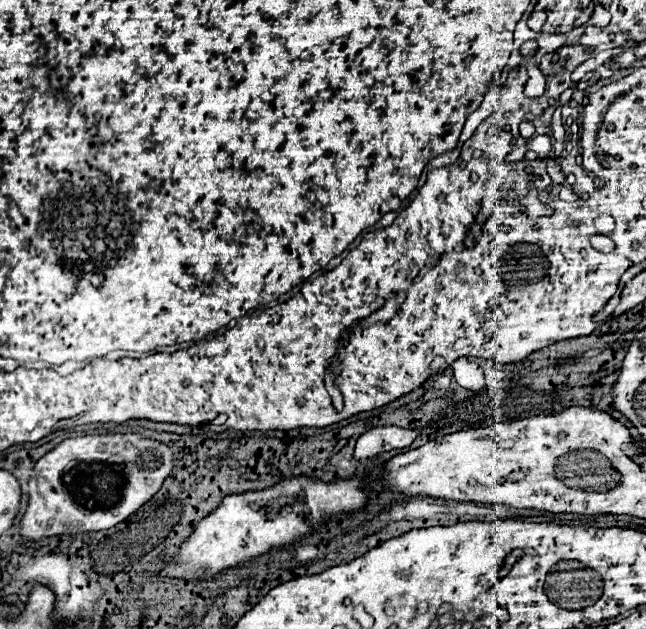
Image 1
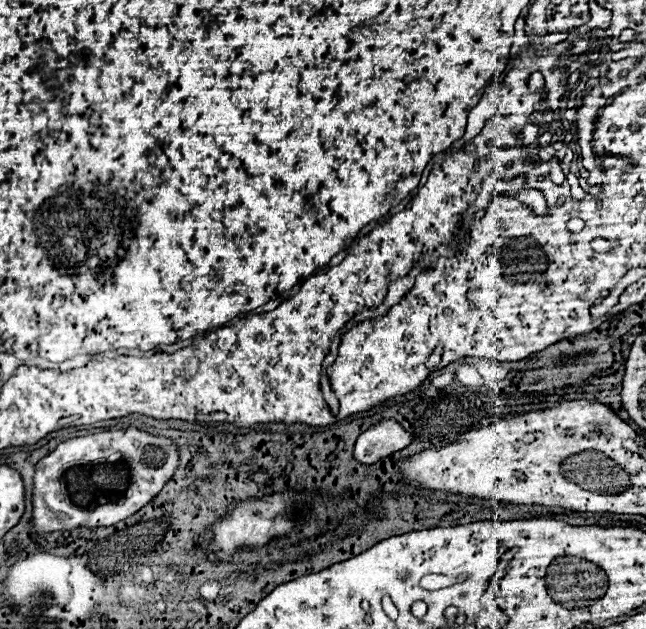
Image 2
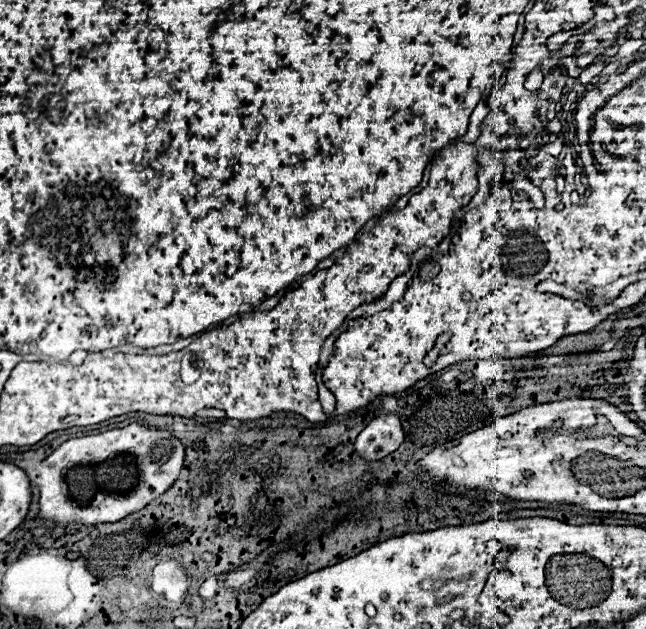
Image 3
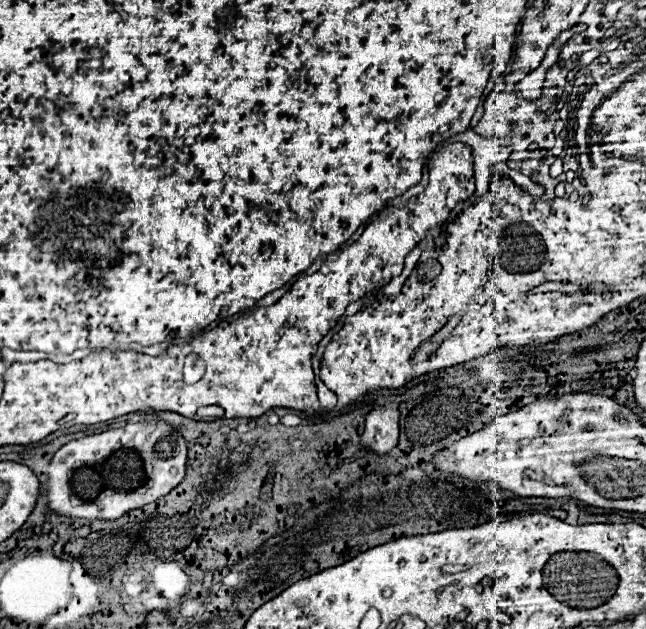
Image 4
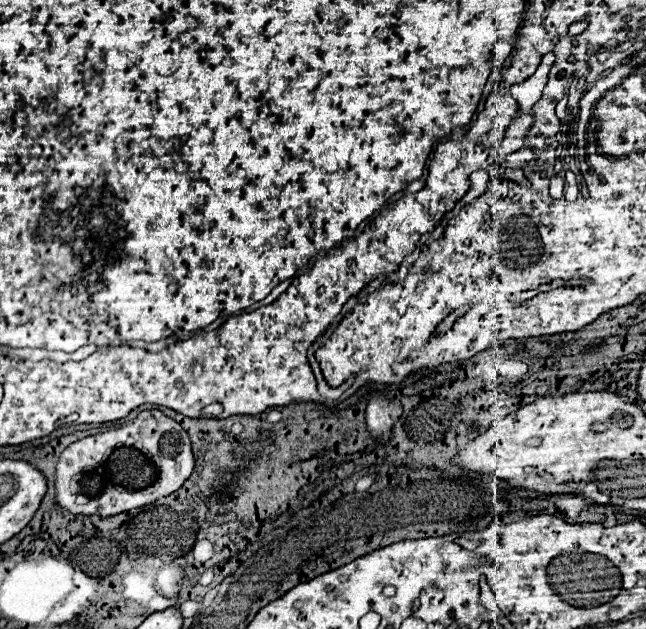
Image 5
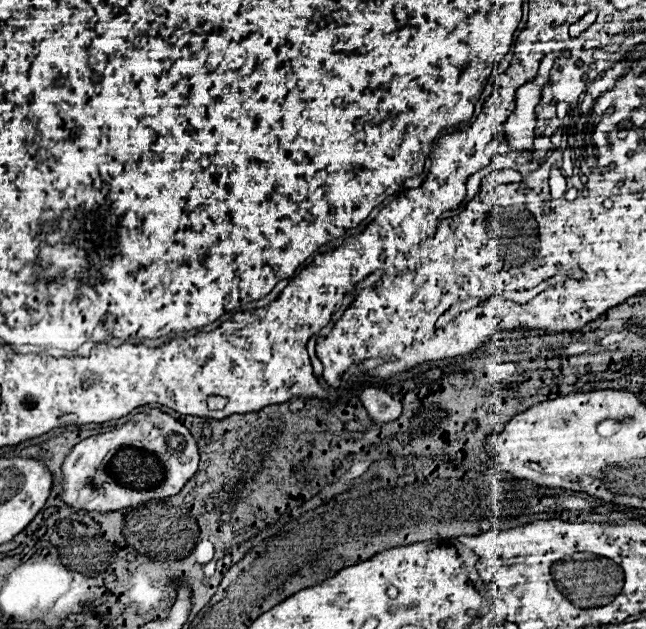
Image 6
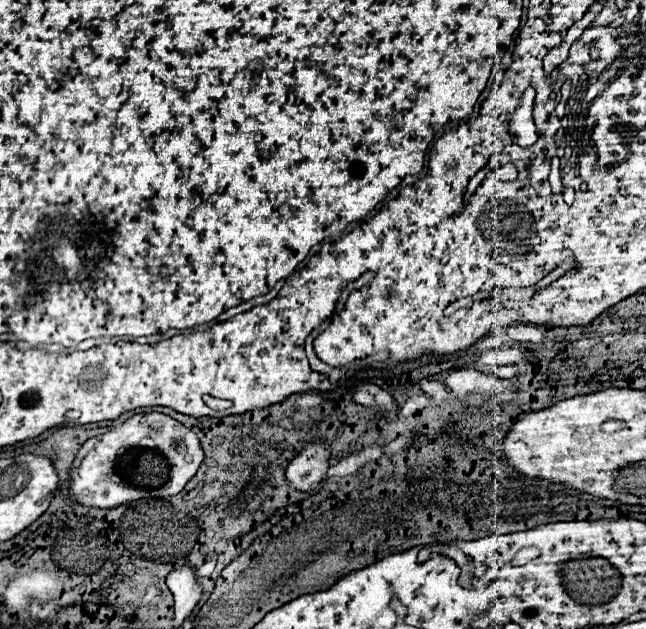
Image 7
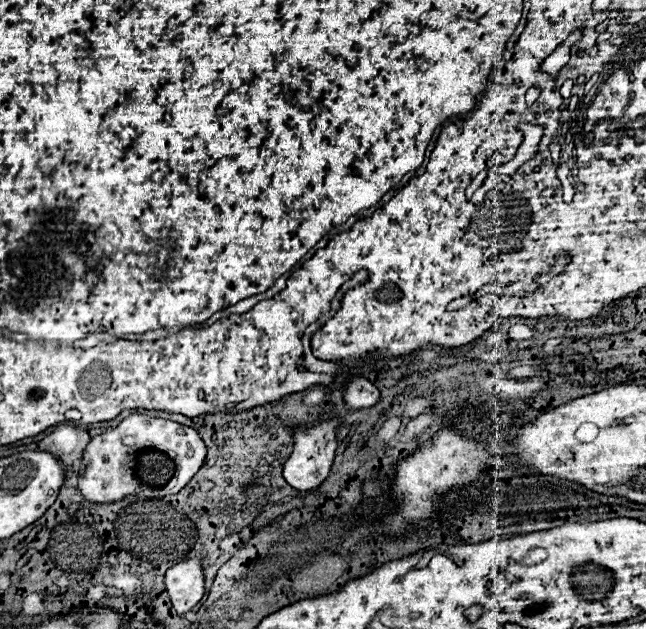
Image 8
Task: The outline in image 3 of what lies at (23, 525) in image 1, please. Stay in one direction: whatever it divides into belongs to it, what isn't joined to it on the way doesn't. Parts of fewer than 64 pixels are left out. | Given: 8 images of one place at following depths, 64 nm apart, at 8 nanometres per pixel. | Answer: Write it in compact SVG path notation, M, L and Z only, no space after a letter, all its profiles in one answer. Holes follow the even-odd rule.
M130 424L126 428L116 428L102 434L66 440L42 462L40 474L36 478L36 486L40 492L38 518L52 524L78 522L84 526L118 522L128 514L142 510L158 496L162 496L170 488L170 484L178 478L182 464L184 464L184 446L180 444L178 438L174 438L168 432L150 430L140 424Z

